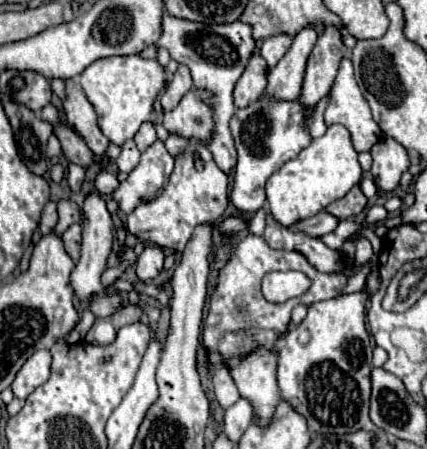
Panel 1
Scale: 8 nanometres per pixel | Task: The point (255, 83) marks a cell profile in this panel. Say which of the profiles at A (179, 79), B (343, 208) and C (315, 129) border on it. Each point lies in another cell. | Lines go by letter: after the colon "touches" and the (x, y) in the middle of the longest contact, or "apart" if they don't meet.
A: apart
B: apart
C: apart

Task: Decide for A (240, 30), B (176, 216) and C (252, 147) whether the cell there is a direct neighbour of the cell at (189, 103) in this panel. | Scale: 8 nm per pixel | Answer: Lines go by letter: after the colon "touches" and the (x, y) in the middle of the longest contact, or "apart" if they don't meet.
A: touches (210, 116)
B: touches (198, 139)
C: apart

